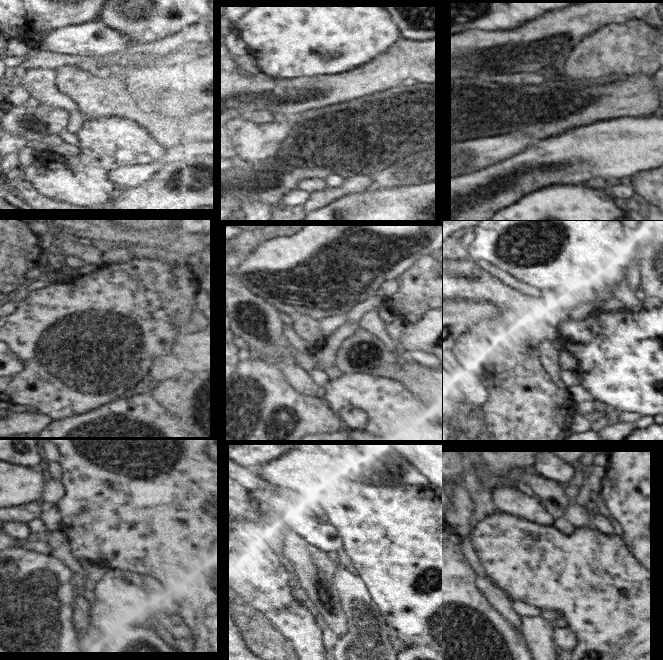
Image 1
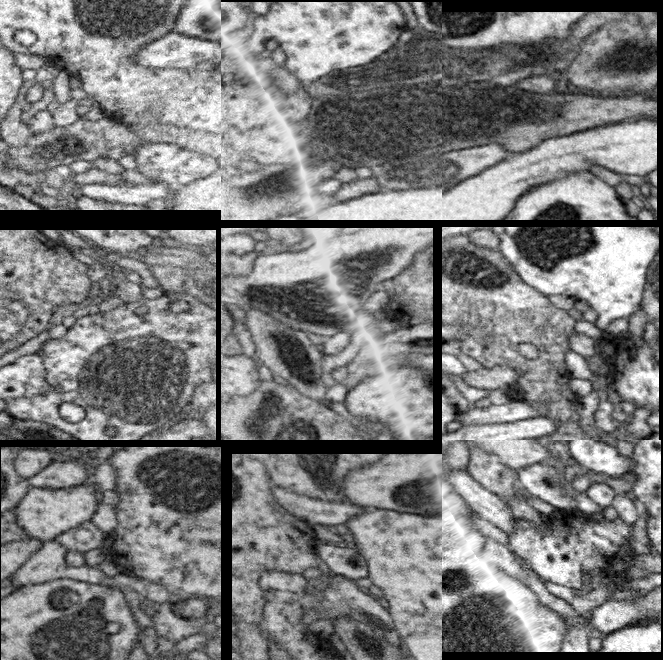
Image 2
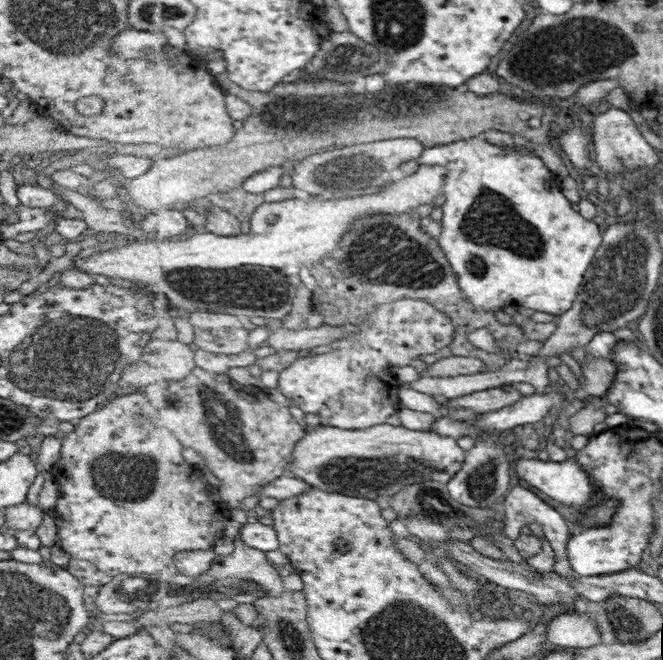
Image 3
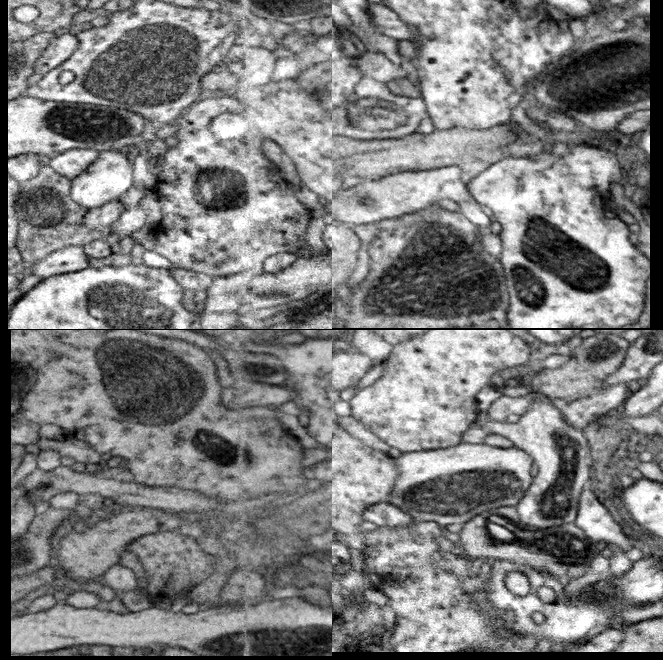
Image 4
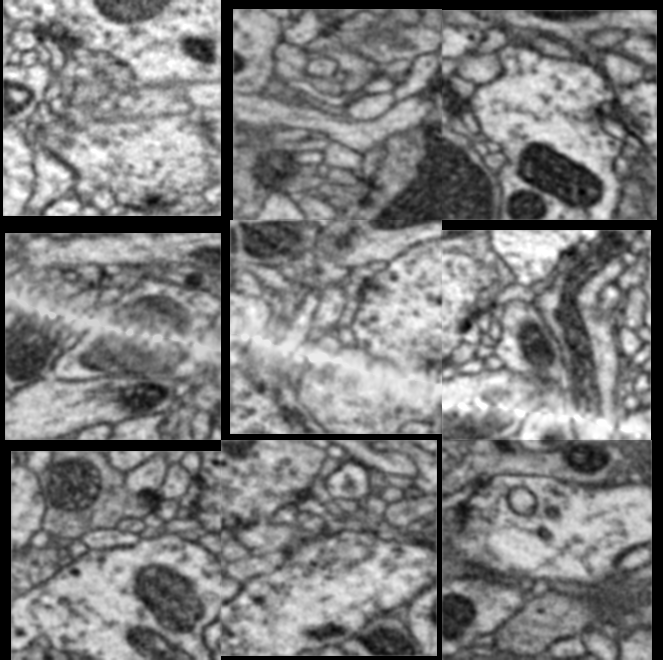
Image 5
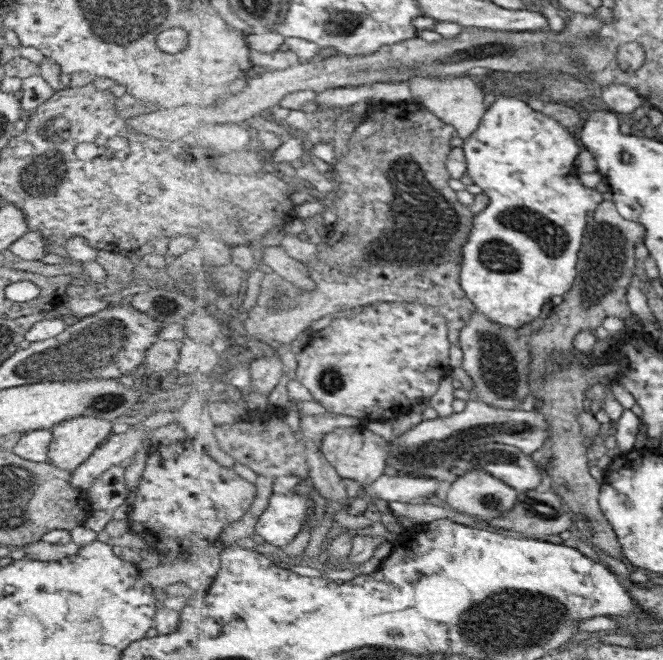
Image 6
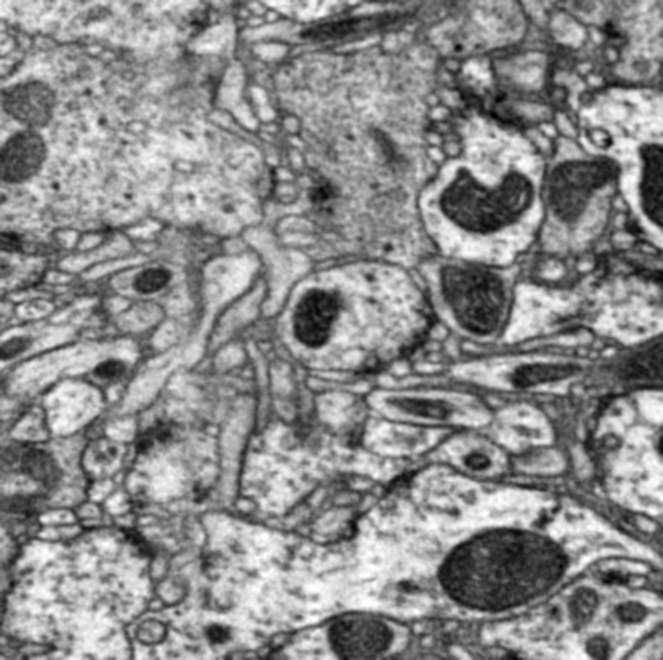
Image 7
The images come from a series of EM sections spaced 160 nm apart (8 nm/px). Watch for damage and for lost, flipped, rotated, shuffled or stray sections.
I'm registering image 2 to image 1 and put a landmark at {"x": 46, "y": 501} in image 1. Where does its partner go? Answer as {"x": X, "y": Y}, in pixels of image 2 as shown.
{"x": 92, "y": 531}

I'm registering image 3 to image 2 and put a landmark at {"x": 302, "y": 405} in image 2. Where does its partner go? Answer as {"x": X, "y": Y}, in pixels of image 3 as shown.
{"x": 239, "y": 387}

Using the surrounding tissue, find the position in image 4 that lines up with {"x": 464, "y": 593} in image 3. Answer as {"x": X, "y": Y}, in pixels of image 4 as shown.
{"x": 546, "y": 613}

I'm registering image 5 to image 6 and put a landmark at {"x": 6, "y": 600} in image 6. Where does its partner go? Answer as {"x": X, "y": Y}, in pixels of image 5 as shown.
{"x": 90, "y": 593}

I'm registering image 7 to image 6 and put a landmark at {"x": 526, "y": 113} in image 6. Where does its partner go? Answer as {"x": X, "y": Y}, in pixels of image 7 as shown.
{"x": 491, "y": 61}

